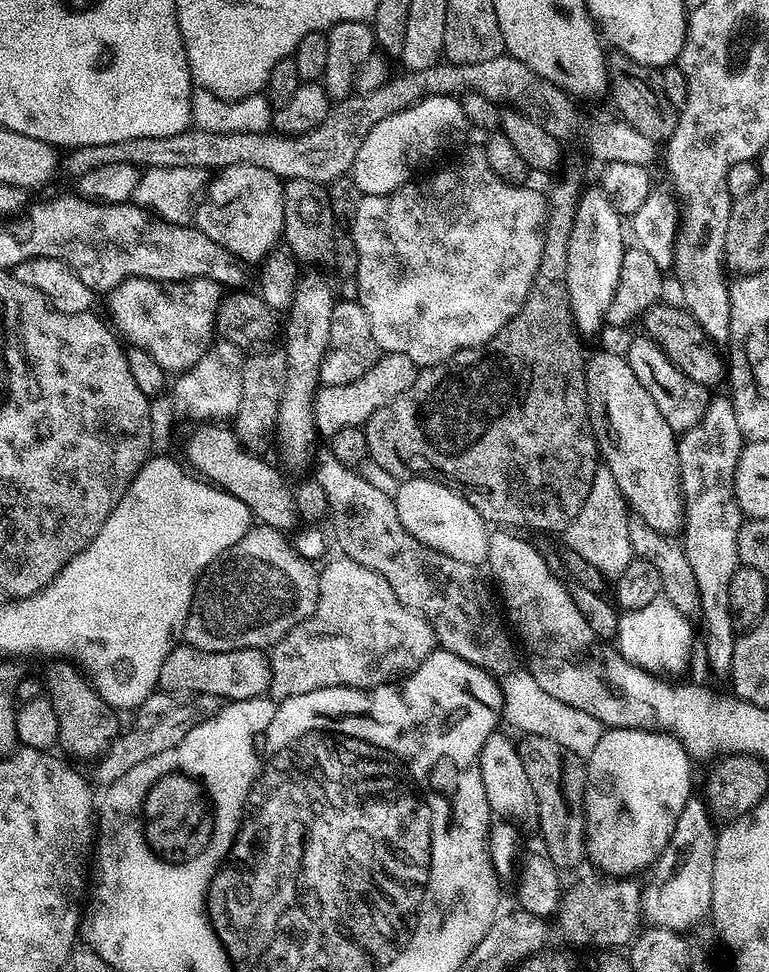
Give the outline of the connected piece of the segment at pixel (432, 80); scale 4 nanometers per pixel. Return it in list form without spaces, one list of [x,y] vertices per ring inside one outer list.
[[[507,54],[490,58],[490,62],[441,62],[434,66],[426,66],[426,70],[404,70],[401,73],[401,76],[393,75],[382,86],[378,86],[378,90],[370,90],[370,94],[353,94],[345,100],[335,101],[329,107],[324,121],[314,126],[314,130],[301,136],[281,136],[263,132],[214,134],[189,126],[185,132],[166,138],[130,138],[126,142],[81,148],[72,160],[73,177],[85,176],[92,168],[106,166],[118,160],[127,160],[144,168],[213,164],[213,169],[219,170],[235,164],[249,164],[262,166],[262,170],[270,170],[270,174],[280,177],[281,181],[306,178],[310,182],[327,186],[338,177],[351,173],[358,146],[362,146],[366,134],[370,134],[370,130],[378,126],[382,118],[390,118],[390,114],[398,114],[414,106],[419,100],[431,96],[481,96],[492,104],[503,106],[513,112],[521,112],[526,118],[542,126],[546,134],[554,134],[554,138],[561,142],[578,139],[580,131],[584,128],[584,120],[576,109],[577,101],[573,97],[554,86],[554,82],[534,74],[530,66]]]

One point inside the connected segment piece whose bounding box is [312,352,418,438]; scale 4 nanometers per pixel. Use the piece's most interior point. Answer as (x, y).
(335, 407)

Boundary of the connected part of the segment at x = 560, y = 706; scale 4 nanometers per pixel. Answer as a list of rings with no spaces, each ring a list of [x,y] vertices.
[[[526,668],[513,669],[503,677],[501,692],[504,698],[502,716],[505,723],[508,722],[523,735],[538,734],[540,737],[550,738],[551,741],[558,742],[565,751],[581,758],[588,757],[592,747],[601,740],[603,724],[586,711],[574,710],[572,706],[546,694],[546,690],[537,685],[532,673]]]

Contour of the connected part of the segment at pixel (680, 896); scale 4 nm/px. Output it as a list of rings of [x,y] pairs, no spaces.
[[[689,798],[674,826],[674,834],[670,834],[670,842],[666,842],[666,850],[662,850],[650,869],[652,877],[643,881],[640,911],[645,925],[682,933],[685,925],[696,920],[709,906],[718,835],[717,829],[712,829],[712,824],[714,820],[707,807]]]

